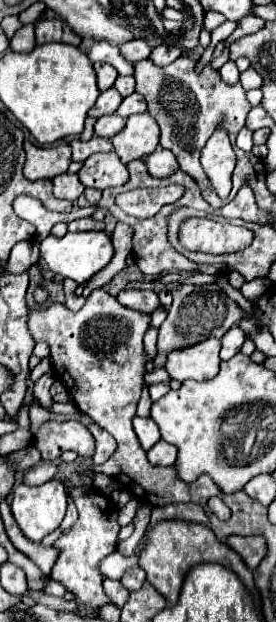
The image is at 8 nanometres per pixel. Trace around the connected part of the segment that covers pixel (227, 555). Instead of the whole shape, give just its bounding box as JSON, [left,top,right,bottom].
[139,519,259,605]

